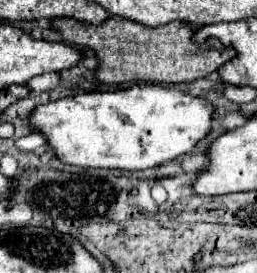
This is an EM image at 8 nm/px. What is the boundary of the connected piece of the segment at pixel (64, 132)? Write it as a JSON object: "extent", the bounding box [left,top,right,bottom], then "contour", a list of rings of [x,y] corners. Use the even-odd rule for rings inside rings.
{"extent":[29,84,213,170],"contour":[[[135,84],[125,90],[85,92],[61,98],[57,102],[41,104],[31,112],[29,124],[33,132],[41,132],[45,136],[55,156],[65,164],[81,168],[107,168],[107,170],[145,170],[191,152],[197,140],[209,134],[211,118],[213,108],[209,102],[201,98],[157,84]]]}

